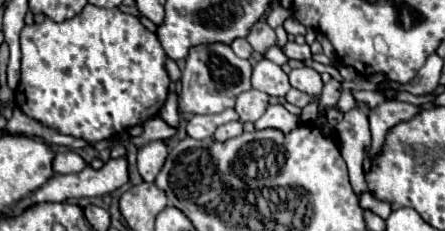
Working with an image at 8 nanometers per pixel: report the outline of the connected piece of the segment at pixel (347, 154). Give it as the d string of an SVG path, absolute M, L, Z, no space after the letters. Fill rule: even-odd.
M351 109L343 115L343 121L337 125L339 135L339 149L349 167L349 179L355 193L363 193L365 179L363 179L363 149L371 143L369 123L367 123L367 109Z

